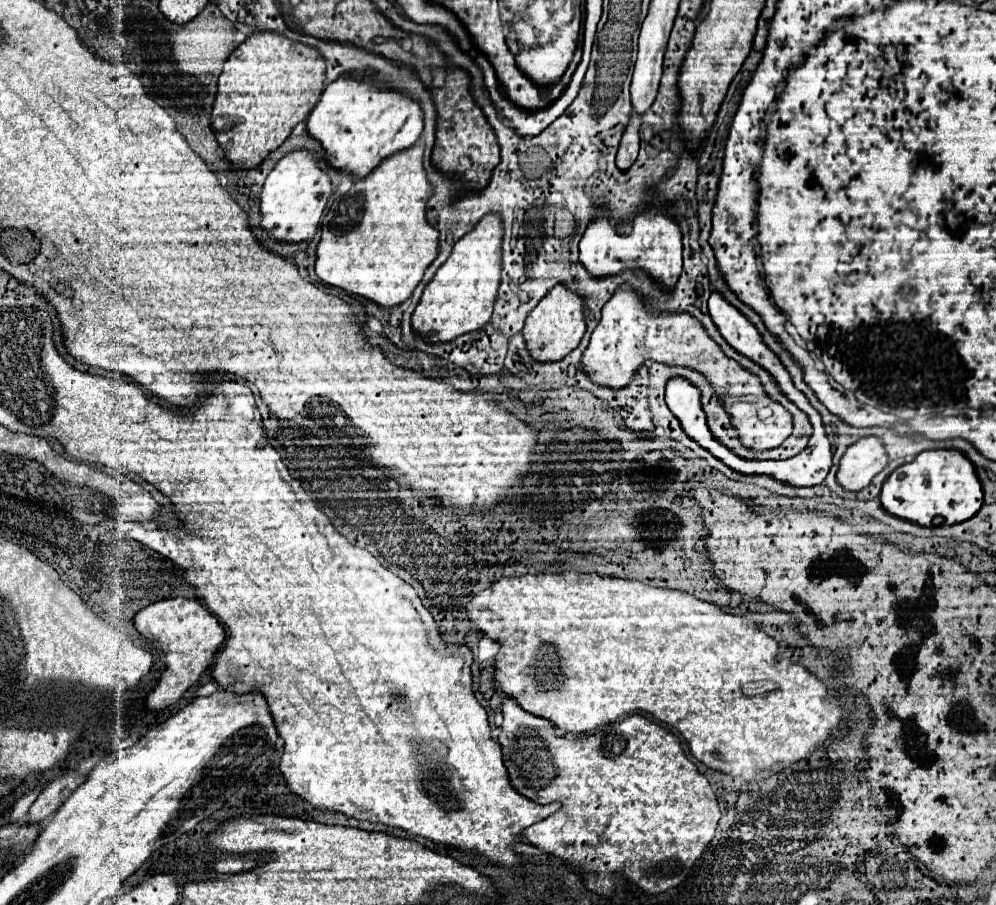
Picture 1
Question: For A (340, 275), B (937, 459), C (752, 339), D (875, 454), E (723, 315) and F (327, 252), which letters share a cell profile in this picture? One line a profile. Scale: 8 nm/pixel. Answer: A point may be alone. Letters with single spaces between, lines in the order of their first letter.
A F
B
C E
D

